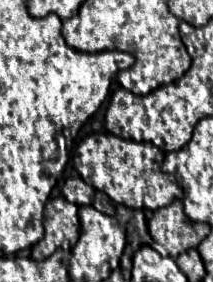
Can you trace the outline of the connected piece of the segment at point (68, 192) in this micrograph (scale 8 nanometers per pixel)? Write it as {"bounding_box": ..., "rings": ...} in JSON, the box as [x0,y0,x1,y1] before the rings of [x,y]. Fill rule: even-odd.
{"bounding_box":[62,177,95,206],"rings":[[[80,177],[66,180],[62,188],[62,196],[78,206],[91,204],[94,194],[95,189]]]}

